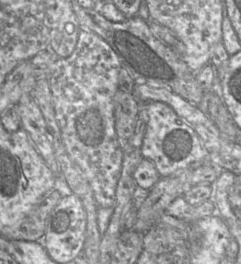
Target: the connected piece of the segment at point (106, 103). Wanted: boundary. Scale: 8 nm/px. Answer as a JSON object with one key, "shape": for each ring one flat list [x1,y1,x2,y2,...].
{"shape":[[81,29,73,53,66,58,56,58,49,75,55,117,62,143,71,160,75,162,88,180,99,207,114,208,116,188,121,175,123,149,115,129,114,96,119,89,120,59,113,48,96,33]]}

